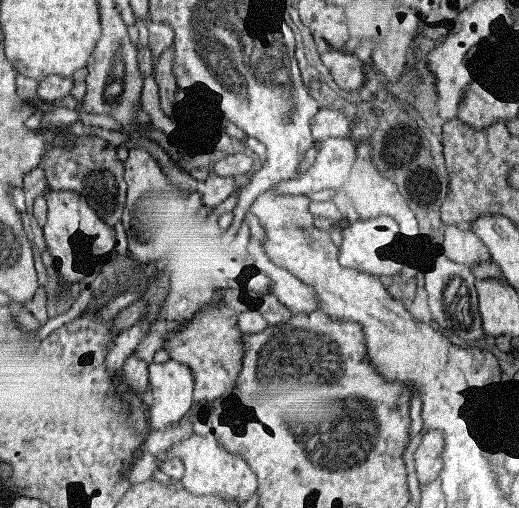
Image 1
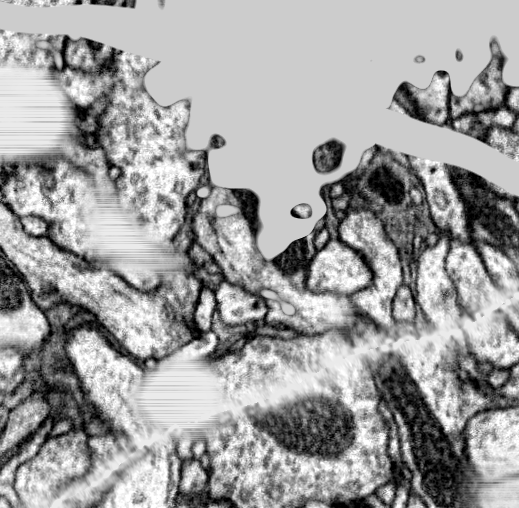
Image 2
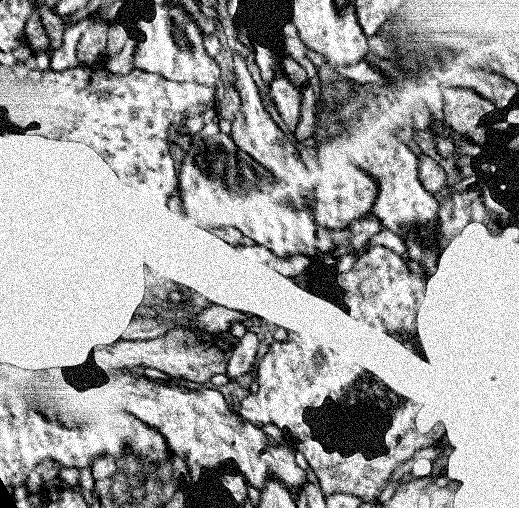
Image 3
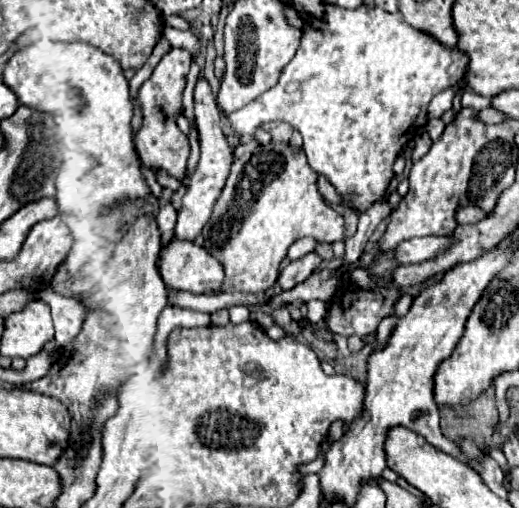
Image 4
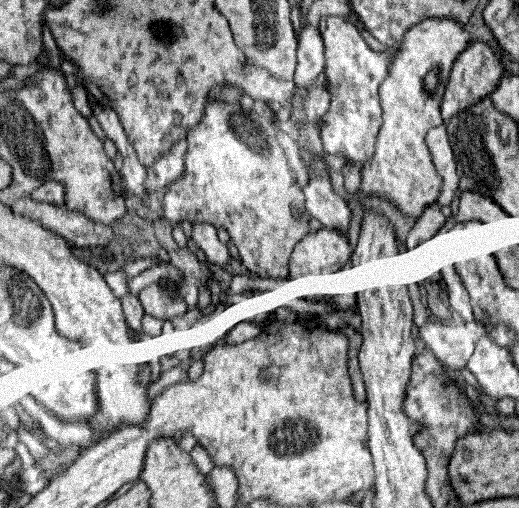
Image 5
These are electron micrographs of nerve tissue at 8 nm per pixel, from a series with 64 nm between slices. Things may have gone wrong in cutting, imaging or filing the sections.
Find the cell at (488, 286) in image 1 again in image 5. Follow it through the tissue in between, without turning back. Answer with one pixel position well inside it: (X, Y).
(492, 366)

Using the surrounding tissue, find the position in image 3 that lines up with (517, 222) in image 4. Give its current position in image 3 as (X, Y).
(2, 367)

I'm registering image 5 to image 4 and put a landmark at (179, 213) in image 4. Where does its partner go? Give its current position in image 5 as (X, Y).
(338, 195)

